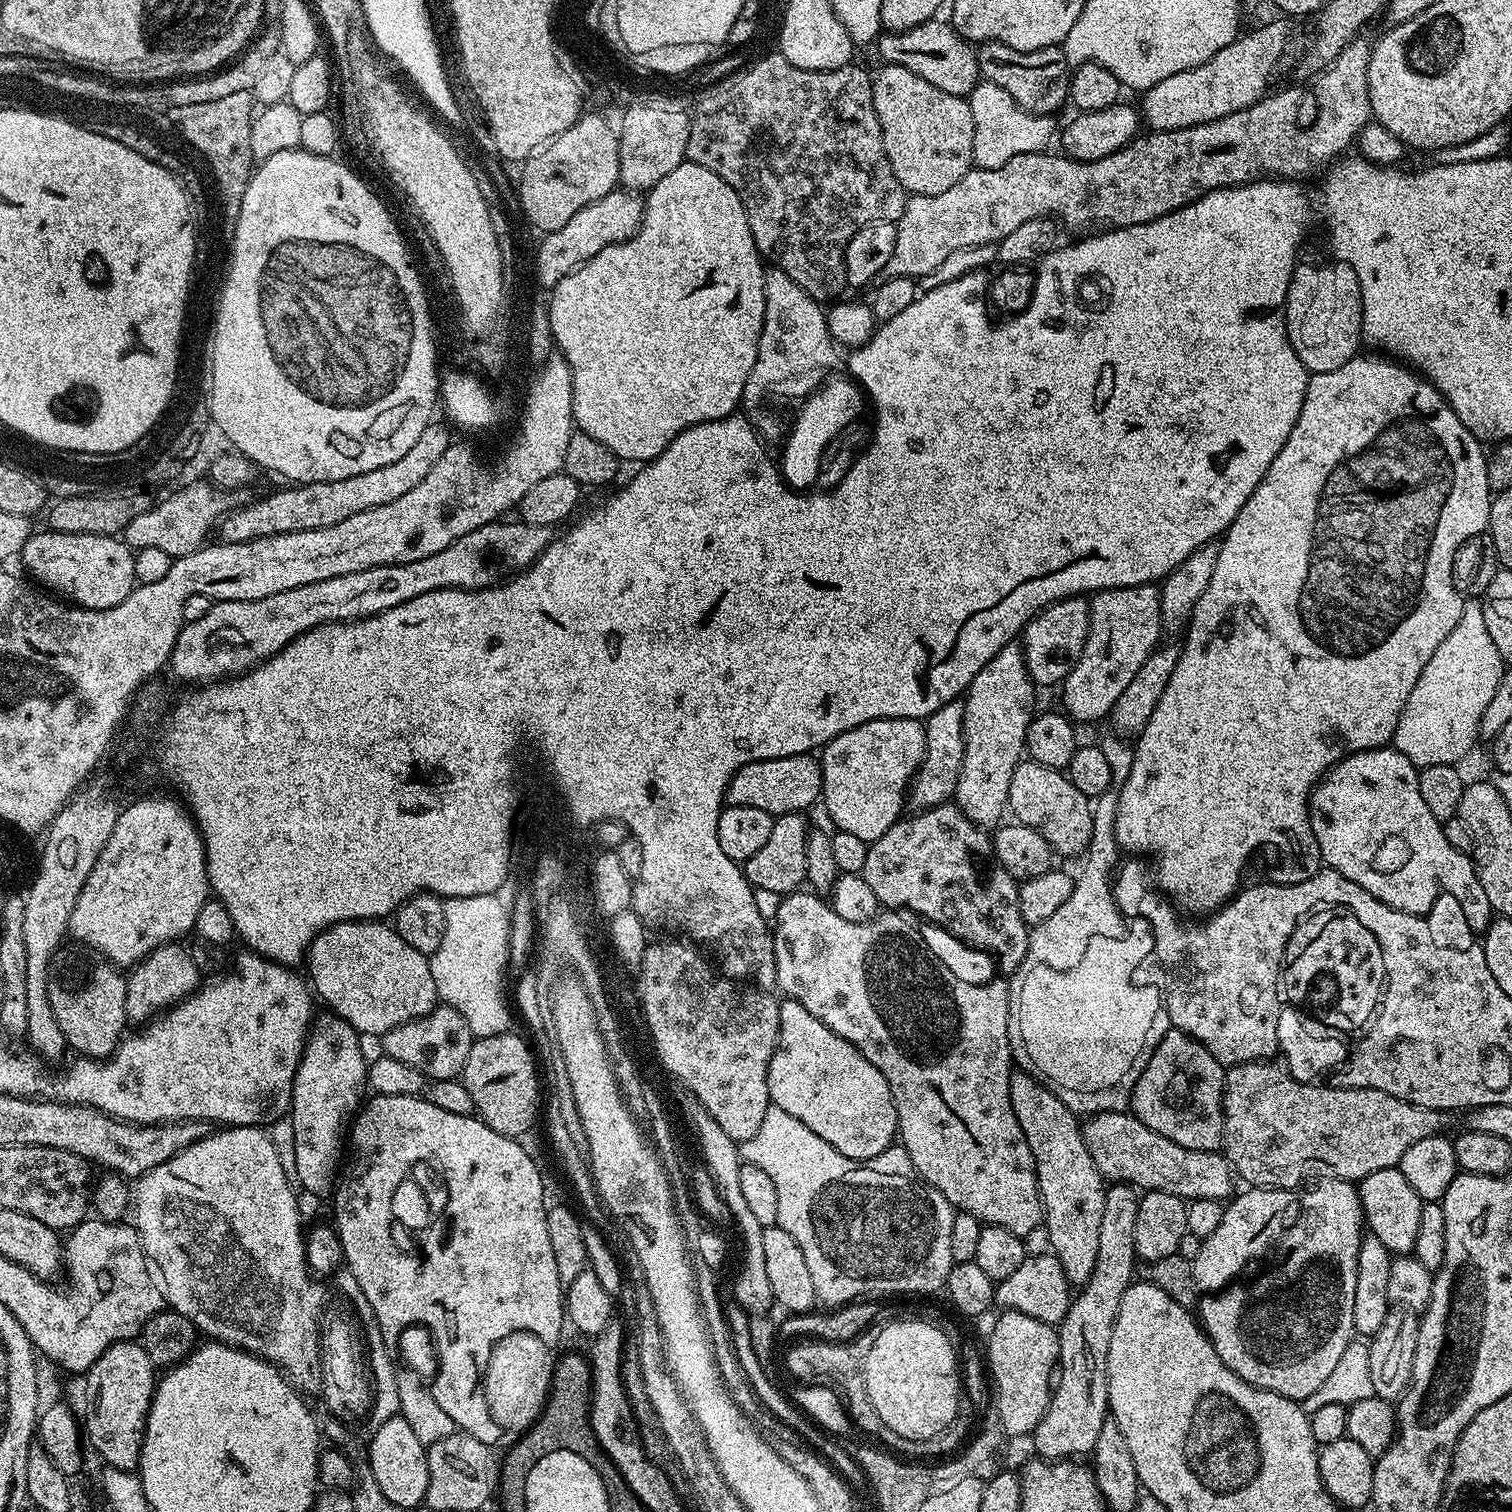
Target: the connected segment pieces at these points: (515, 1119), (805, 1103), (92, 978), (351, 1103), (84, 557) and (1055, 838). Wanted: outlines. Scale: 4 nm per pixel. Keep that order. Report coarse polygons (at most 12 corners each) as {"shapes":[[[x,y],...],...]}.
{"shapes":[[[509,1030],[473,1039],[462,1079],[479,1120],[520,1138],[542,1080]],[[780,1000],[768,1099],[853,1162],[893,1147],[890,1086]],[[52,958],[50,1010],[71,1051],[103,1060],[128,982],[103,958]],[[340,1016],[313,1023],[290,1105],[295,1183],[331,1197],[369,1061]],[[36,530],[33,581],[82,608],[118,606],[137,585],[116,536]],[[1024,758],[1008,807],[1059,857],[1087,851],[1091,799]]]}

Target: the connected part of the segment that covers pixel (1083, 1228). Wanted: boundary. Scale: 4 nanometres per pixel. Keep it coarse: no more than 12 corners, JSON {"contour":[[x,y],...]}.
{"contour":[[1028,1072],[1010,1106],[1051,1255],[1083,1286],[1105,1178],[1077,1113]]}

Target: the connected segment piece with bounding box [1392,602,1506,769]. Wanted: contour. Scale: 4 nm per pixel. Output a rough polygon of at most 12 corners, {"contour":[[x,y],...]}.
{"contour":[[1483,603],[1426,662],[1392,736],[1417,769],[1460,759],[1506,661]]}

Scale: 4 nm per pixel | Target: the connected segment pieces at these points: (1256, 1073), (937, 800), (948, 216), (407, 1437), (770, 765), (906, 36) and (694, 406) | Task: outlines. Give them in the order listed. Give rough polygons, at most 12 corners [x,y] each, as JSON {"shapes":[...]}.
{"shapes":[[[1224,1074],[1222,1155],[1254,1188],[1359,1182],[1449,1113],[1377,1088]],[[951,700],[924,724],[924,760],[906,796],[913,813],[955,797],[964,706]],[[1369,41],[1221,120],[909,195],[883,275],[1041,217],[1076,238],[1299,181],[1372,120]],[[400,1415],[375,1425],[367,1471],[405,1510],[421,1507],[428,1449]],[[820,760],[743,764],[726,800],[775,818],[821,799]],[[933,18],[879,37],[881,61],[967,98],[977,49]],[[685,162],[553,286],[575,427],[650,462],[733,415],[765,261]]]}

